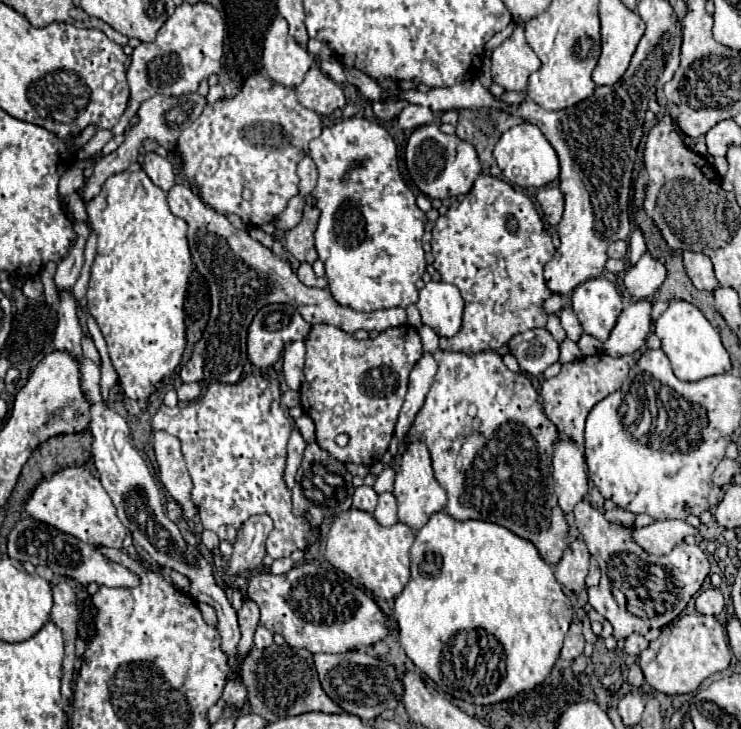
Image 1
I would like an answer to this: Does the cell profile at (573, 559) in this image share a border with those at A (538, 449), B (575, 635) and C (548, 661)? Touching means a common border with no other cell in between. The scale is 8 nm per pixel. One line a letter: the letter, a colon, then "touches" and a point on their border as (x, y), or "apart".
A: touches (563, 552)
B: apart
C: touches (557, 579)

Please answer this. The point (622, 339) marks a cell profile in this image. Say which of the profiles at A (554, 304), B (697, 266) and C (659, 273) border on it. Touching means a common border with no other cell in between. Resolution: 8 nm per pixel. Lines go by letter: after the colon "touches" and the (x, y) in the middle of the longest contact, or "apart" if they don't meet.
A: apart
B: apart
C: touches (640, 299)

